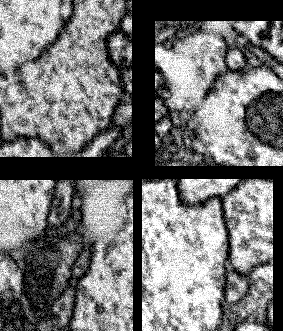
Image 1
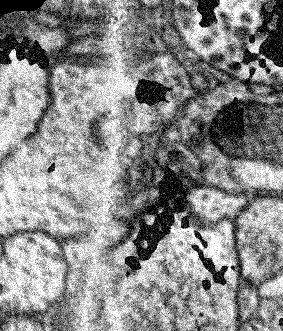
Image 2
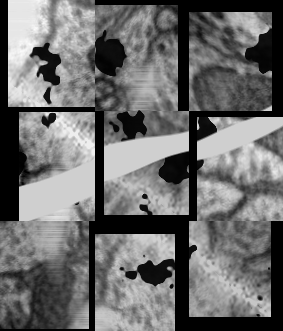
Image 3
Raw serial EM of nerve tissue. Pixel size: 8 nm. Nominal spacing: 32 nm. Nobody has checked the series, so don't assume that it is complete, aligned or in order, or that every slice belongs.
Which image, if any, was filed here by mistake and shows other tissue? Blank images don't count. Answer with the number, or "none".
none

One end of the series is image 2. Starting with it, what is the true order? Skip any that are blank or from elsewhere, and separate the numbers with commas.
2, 1, 3

